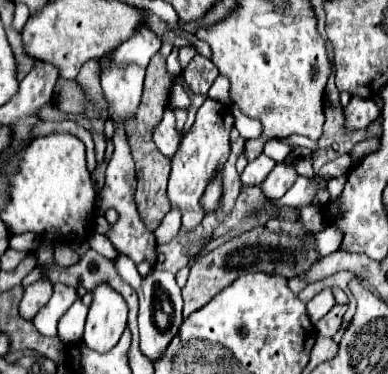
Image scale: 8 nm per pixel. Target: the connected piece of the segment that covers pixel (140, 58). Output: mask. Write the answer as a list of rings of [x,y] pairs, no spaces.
[[[142,26],[130,40],[122,42],[110,56],[110,62],[116,66],[126,64],[140,64],[142,68],[148,66],[150,58],[160,50],[160,38],[148,28]]]

